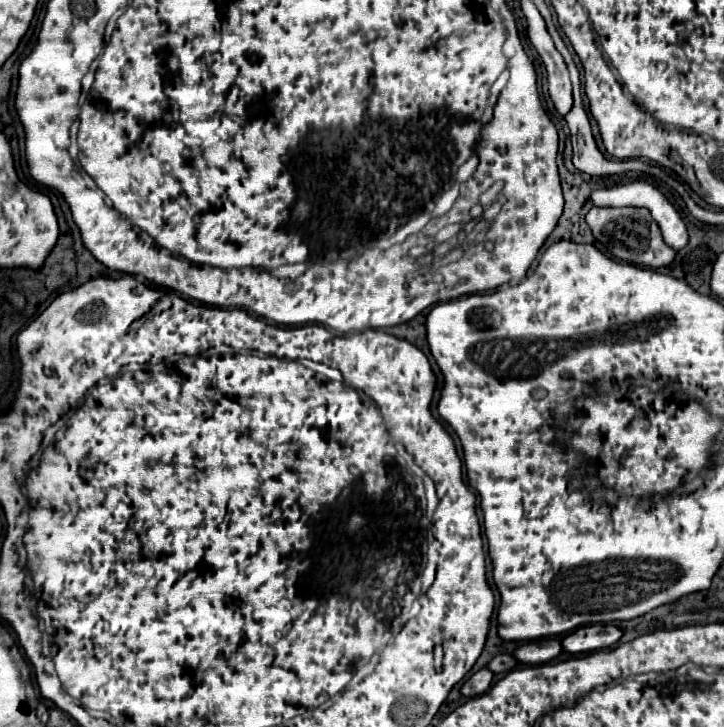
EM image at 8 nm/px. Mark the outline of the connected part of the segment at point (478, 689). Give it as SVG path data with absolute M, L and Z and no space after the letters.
M483 668L483 670L471 674L469 680L463 682L463 686L461 686L461 694L467 696L467 698L479 696L479 694L483 694L483 692L489 690L491 680L493 680L493 674L491 674L487 668Z

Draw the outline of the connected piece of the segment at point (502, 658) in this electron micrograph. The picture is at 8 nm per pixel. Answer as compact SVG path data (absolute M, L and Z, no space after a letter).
M497 654L497 656L491 658L489 664L487 664L487 668L489 668L493 674L509 672L509 670L513 670L515 666L517 666L517 662L515 662L515 658L509 656L509 654Z

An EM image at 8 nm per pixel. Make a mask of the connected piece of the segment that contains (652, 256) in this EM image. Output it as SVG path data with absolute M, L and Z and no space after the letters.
M591 208L587 214L587 224L611 256L617 260L623 260L633 266L645 266L645 268L663 268L669 266L675 260L675 250L669 248L659 232L659 226L651 218L651 214L645 208Z

